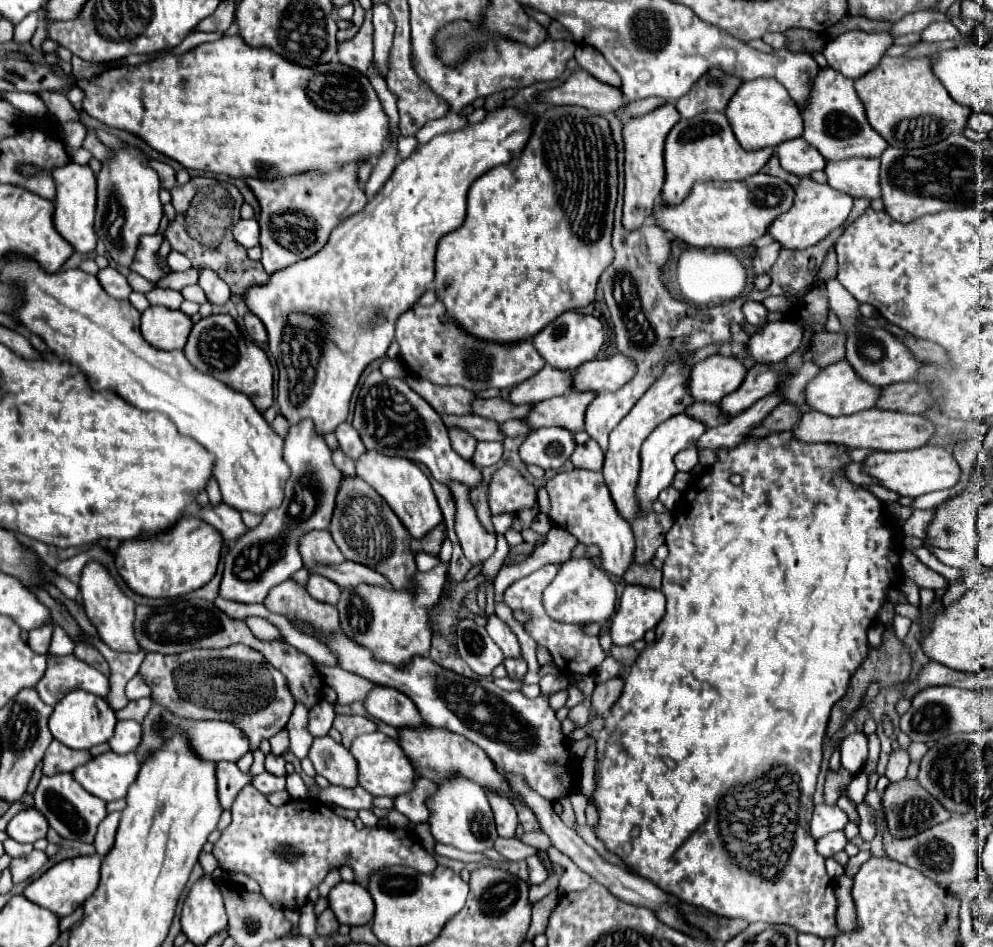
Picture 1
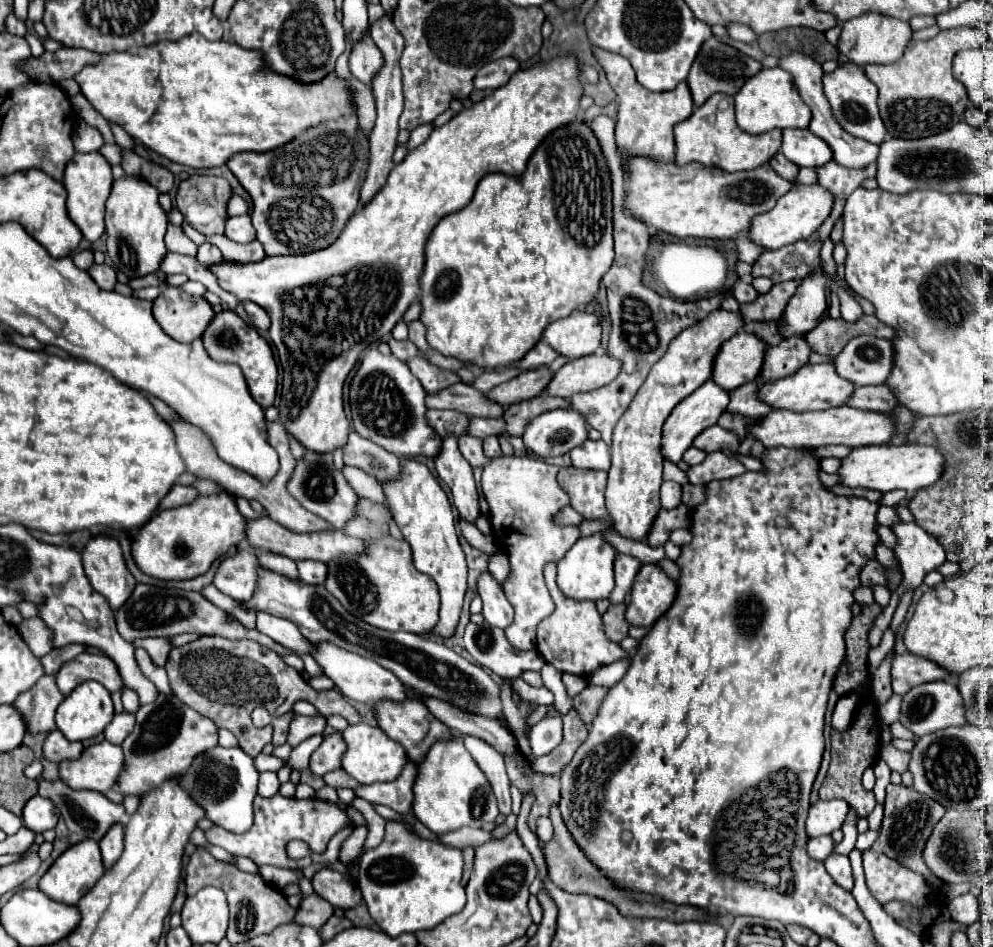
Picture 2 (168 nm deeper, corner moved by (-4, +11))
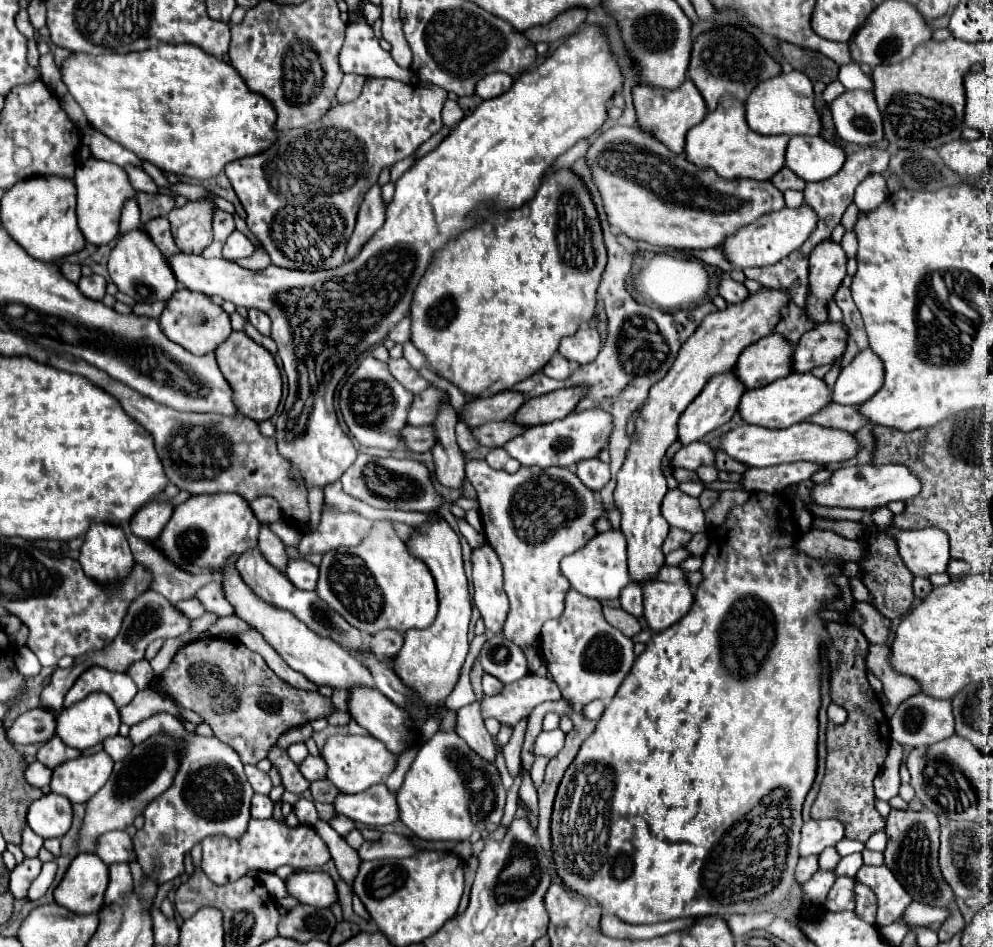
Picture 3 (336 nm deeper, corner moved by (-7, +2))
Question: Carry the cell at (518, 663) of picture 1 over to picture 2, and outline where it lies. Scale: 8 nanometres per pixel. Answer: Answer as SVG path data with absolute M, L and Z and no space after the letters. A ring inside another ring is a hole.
M463 434L459 438L459 448L471 466L481 466L481 490L491 510L491 526L497 538L499 550L509 558L509 578L503 584L507 600L515 608L515 618L509 628L505 628L507 640L517 650L535 648L537 624L555 610L555 604L545 586L543 568L549 562L557 562L565 556L575 540L579 540L579 526L557 526L555 514L569 506L569 494L557 482L559 466L547 464L543 460L533 460L535 456L501 456L491 460L483 454L481 440Z

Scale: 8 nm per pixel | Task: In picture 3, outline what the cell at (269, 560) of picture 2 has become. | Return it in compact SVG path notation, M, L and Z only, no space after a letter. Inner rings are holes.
M262 525L262 529L260 529L258 549L262 551L264 559L266 559L272 567L276 567L278 571L284 573L284 565L288 563L288 557L286 557L286 553L284 553L284 543L282 543L266 525Z

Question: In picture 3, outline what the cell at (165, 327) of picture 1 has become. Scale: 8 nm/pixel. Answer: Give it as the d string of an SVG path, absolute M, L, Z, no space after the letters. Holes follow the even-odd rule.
M176 289L176 293L170 297L170 301L158 321L168 339L182 345L184 349L188 349L194 355L204 355L208 351L214 351L232 333L230 319L224 313L224 309L214 305L206 295L194 293L188 289Z

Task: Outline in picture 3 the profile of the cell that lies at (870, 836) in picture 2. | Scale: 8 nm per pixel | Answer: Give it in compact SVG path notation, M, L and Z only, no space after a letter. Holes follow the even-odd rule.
M854 853L854 855L842 857L838 867L836 867L836 875L850 875L850 877L854 877L856 871L860 869L860 865L862 865L862 853Z

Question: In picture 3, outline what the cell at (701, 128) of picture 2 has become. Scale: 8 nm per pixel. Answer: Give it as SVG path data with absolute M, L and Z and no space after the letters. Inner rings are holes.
M724 95L720 105L704 117L702 123L692 127L686 135L686 159L700 169L714 169L722 179L770 179L776 171L784 167L784 151L788 135L764 137L748 129L744 117L744 103L732 95Z

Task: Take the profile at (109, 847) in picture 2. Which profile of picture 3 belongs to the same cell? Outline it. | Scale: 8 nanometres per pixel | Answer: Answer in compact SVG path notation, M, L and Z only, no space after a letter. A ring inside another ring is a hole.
M116 863L116 865L108 865L110 867L110 883L108 883L108 889L106 889L106 897L104 897L104 903L106 905L116 905L120 901L120 897L130 889L132 885L132 873L130 873L130 867L124 863Z

